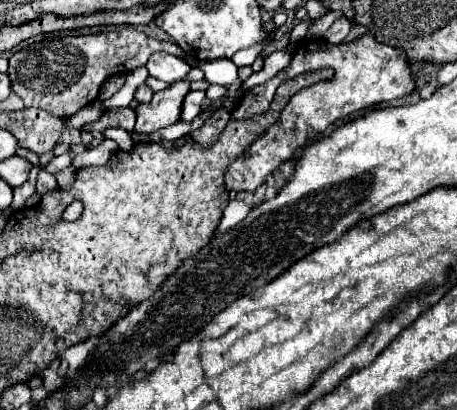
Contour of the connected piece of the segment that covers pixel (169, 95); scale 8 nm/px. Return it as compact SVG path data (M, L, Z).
M177 81L163 91L157 91L151 103L137 107L137 133L151 133L159 127L167 127L179 121L179 111L185 95L191 91L191 81Z

